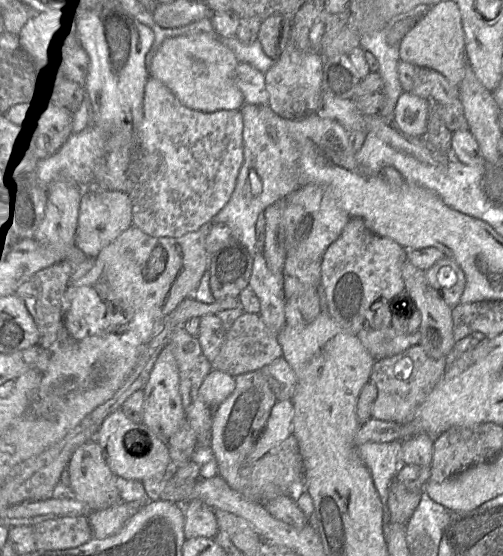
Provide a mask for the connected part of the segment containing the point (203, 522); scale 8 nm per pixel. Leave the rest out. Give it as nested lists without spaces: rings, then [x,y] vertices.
[[[199,499],[184,505],[184,533],[186,539],[196,537],[214,538],[219,532],[212,509]]]

